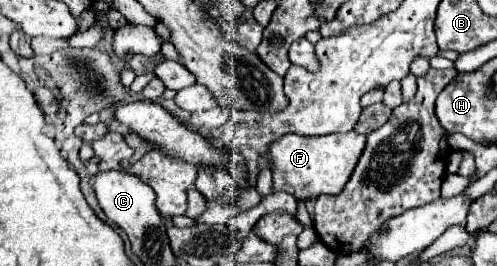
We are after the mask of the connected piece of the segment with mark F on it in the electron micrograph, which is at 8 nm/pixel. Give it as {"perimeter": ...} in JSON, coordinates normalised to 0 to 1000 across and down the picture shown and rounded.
{"perimeter":[[[714,492],[706,500],[674,500],[654,515],[602,515],[573,508],[557,538],[545,545],[549,583],[549,718],[577,718],[598,748],[626,748],[642,733],[682,733],[702,658],[710,658],[710,628],[718,628],[718,598],[734,560],[734,508]]]}

